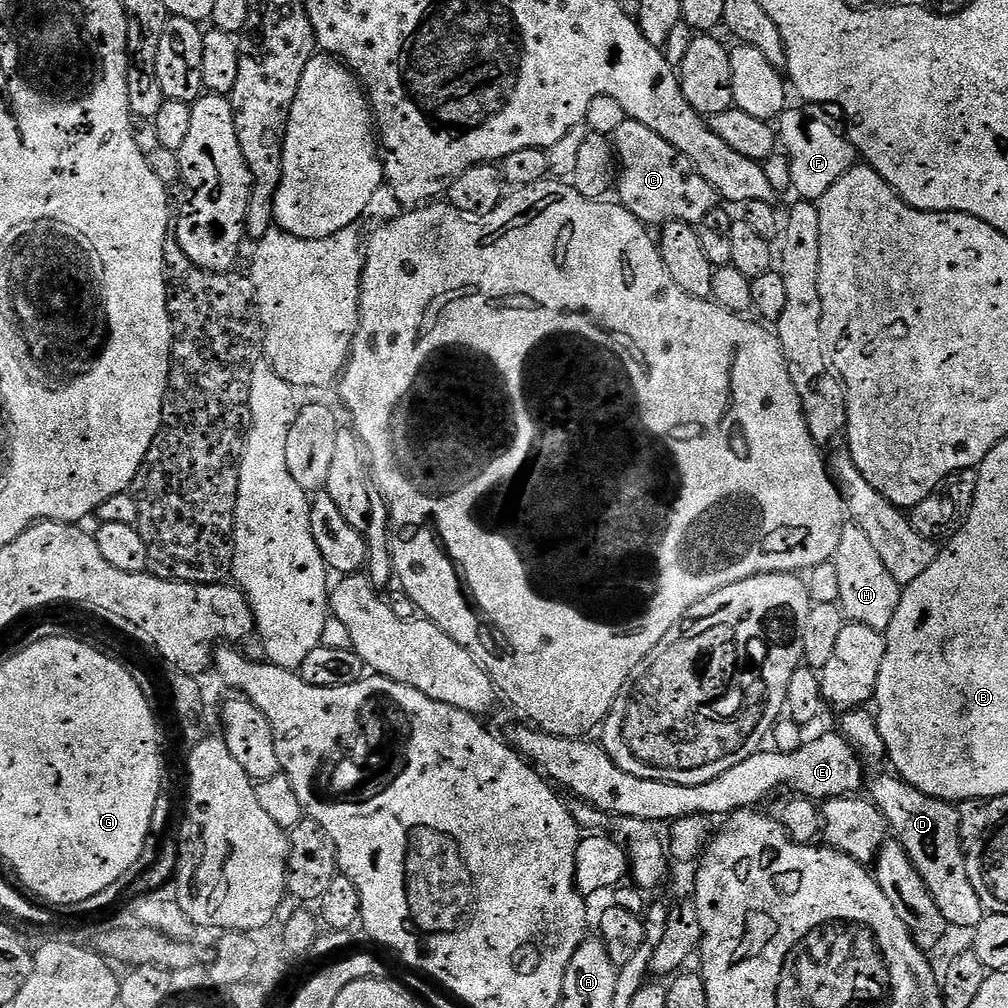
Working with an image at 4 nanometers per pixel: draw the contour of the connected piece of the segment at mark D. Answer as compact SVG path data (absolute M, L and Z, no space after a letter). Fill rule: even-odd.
M880 772L873 780L871 777L867 781L867 795L883 814L891 835L900 841L910 862L926 882L934 898L934 906L942 910L942 918L946 918L953 929L974 930L978 922L982 922L986 910L974 886L970 886L968 861L965 860L960 845L960 818L957 809L951 803L922 794L913 784L888 772Z

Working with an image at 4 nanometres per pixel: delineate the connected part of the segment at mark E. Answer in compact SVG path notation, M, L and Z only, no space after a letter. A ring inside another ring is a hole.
M528 724L521 725L509 732L509 743L553 783L564 786L572 792L570 794L573 797L594 805L599 812L605 812L609 817L644 819L655 826L661 823L660 820L675 822L687 816L727 818L738 812L755 809L763 802L764 796L779 788L789 788L796 796L807 796L809 800L823 802L857 795L866 784L866 775L860 769L861 757L835 731L816 736L809 744L793 752L755 752L750 758L738 762L738 766L730 766L726 774L710 778L710 782L682 786L626 774L626 770L615 764L599 743L592 744L590 740L582 738L566 739Z

